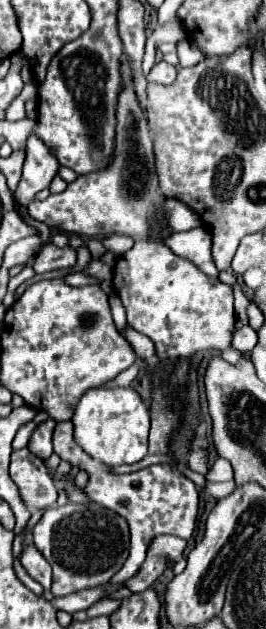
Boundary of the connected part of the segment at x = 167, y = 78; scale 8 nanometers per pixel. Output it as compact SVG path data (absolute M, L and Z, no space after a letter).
M165 60L157 62L147 76L149 82L157 82L157 84L173 84L175 78L177 78L177 68Z

